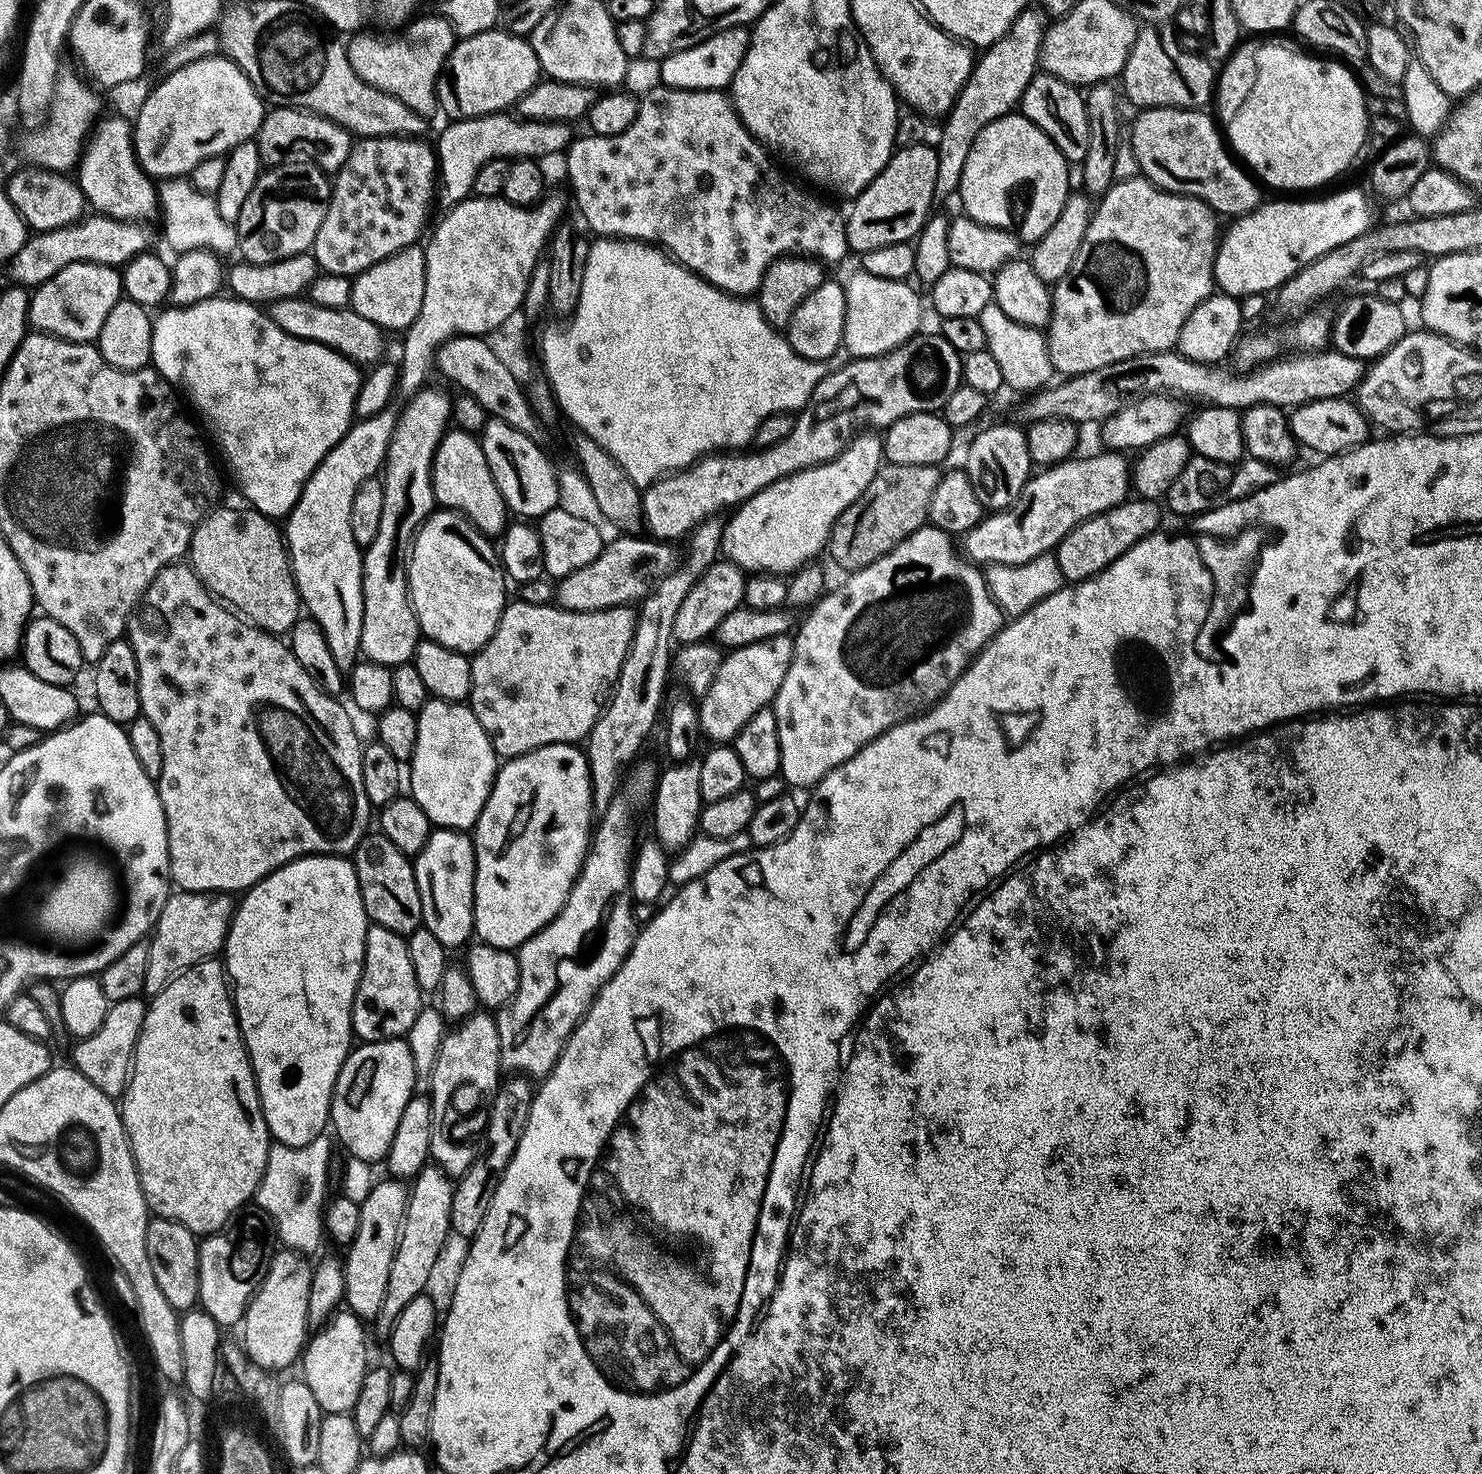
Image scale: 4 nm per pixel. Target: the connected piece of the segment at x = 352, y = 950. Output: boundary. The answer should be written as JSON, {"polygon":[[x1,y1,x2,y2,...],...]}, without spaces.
{"polygon":[[305,856,292,864,280,868,261,882,255,884,249,892,243,893,232,917,232,928,228,931,226,945,226,976,234,989,234,1003,236,1017,240,1019,240,1029,252,1059,252,1068,256,1071,256,1084,260,1088,260,1101,264,1107,264,1117,268,1123,268,1130,277,1144,285,1144,291,1148,310,1146,319,1136,329,1131,332,1118,332,1096,349,1053,354,1048,354,1033,352,1031,352,1007,360,979,364,973,364,959,366,958,366,938,370,921,366,914,366,906,362,902,362,890,358,886,358,874,355,863,351,859,338,856]]}

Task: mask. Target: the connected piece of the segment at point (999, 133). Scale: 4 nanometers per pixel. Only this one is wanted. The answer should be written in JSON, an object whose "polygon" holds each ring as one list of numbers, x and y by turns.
{"polygon":[[1022,114,1004,116,998,122,991,123,974,142,958,198,962,200,965,215,978,224,996,230,1016,231,1023,243,1035,244,1050,232,1072,195,1070,171,1068,160,1042,130]]}

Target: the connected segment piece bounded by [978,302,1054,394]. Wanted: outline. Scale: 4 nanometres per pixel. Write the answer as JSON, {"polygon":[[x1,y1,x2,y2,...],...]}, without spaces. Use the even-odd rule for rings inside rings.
{"polygon":[[994,302,990,306,986,306,986,310,982,310,978,319,982,330,985,331,986,350,998,362,1004,383,1009,389,1012,387,1016,392,1031,394,1039,392,1053,383,1054,369,1043,331,1027,328,1014,322,1014,318,1002,314,1002,310]]}

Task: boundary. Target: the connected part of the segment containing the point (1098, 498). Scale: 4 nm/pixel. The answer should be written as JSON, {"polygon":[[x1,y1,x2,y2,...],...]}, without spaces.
{"polygon":[[1103,452,1090,458,1073,458,1066,463,1057,464,1045,469,1028,481,1023,494,1007,511,995,513,987,517,983,523,969,532,965,537,965,555,980,566,1022,566,1038,558,1049,555,1059,547,1074,529,1097,517,1098,514,1109,512,1129,499,1132,466,1129,459,1121,453]]}

